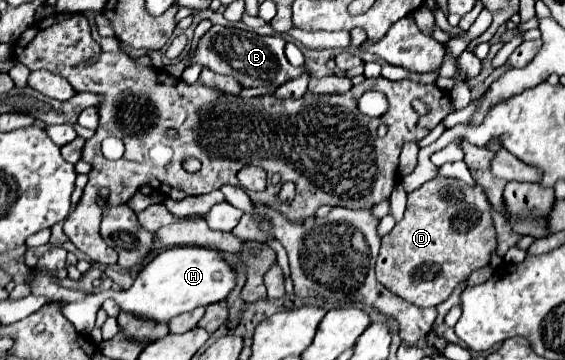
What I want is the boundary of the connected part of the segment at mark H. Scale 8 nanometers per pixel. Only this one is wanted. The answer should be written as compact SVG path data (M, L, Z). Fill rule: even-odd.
M181 247L155 255L153 261L139 271L135 283L129 289L113 291L111 297L119 309L129 315L155 323L169 323L181 313L223 301L233 285L235 273L217 251L205 247Z

